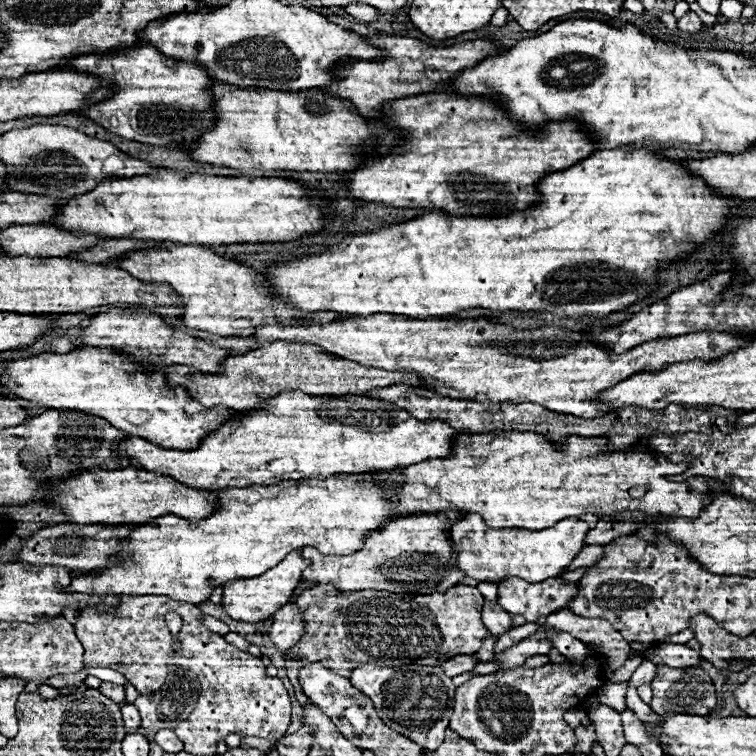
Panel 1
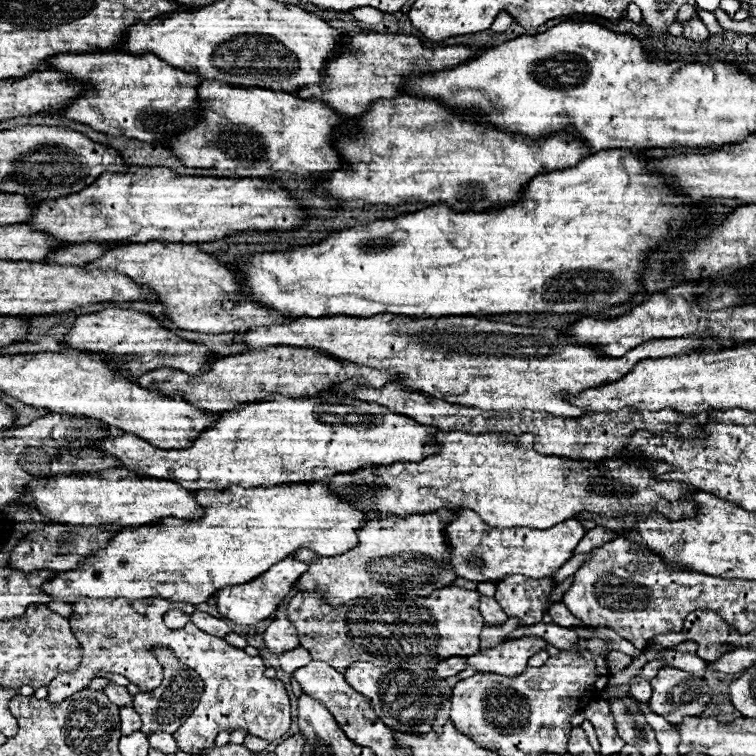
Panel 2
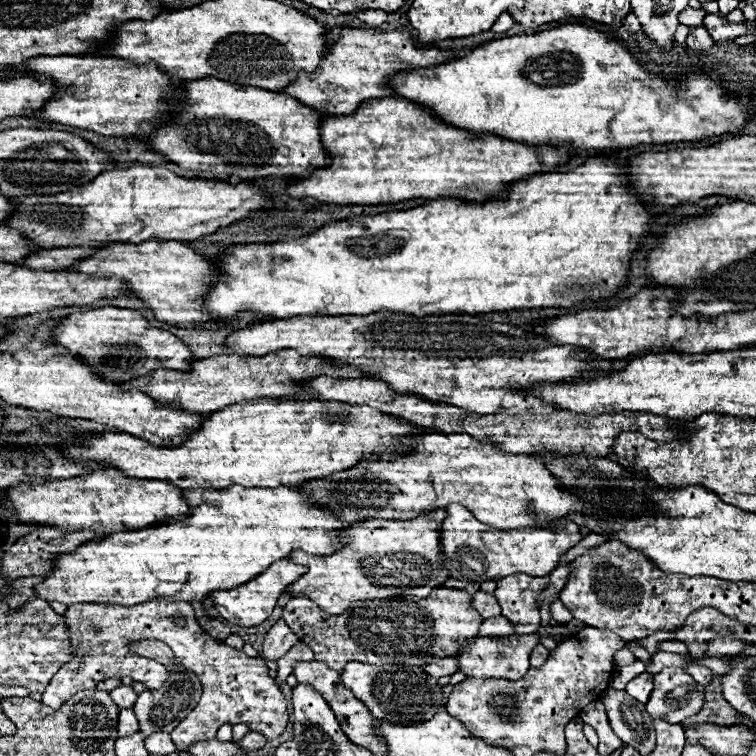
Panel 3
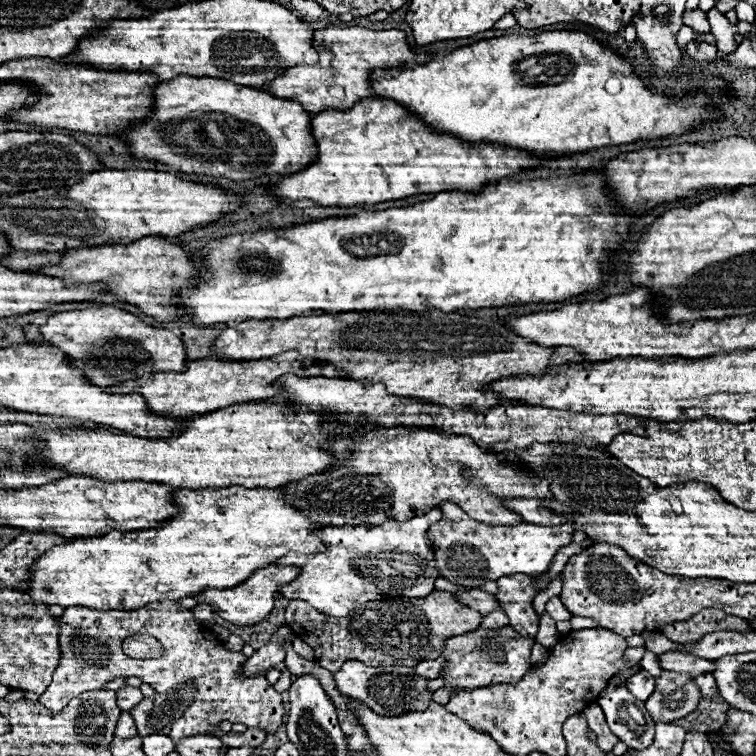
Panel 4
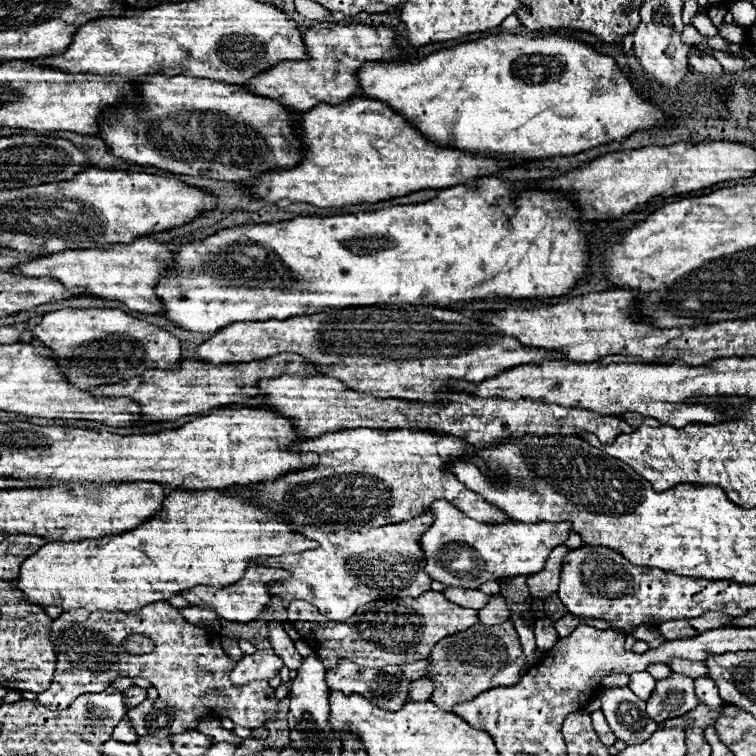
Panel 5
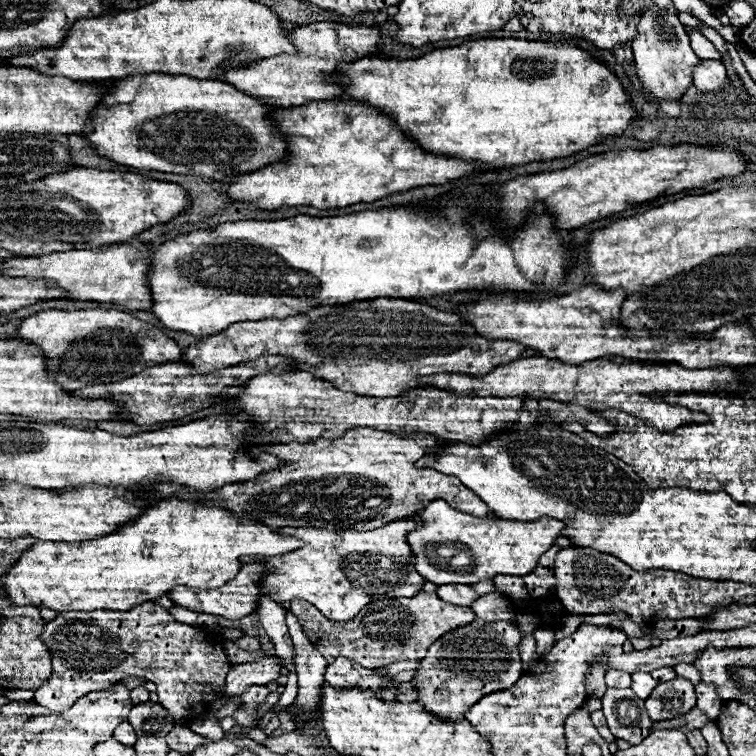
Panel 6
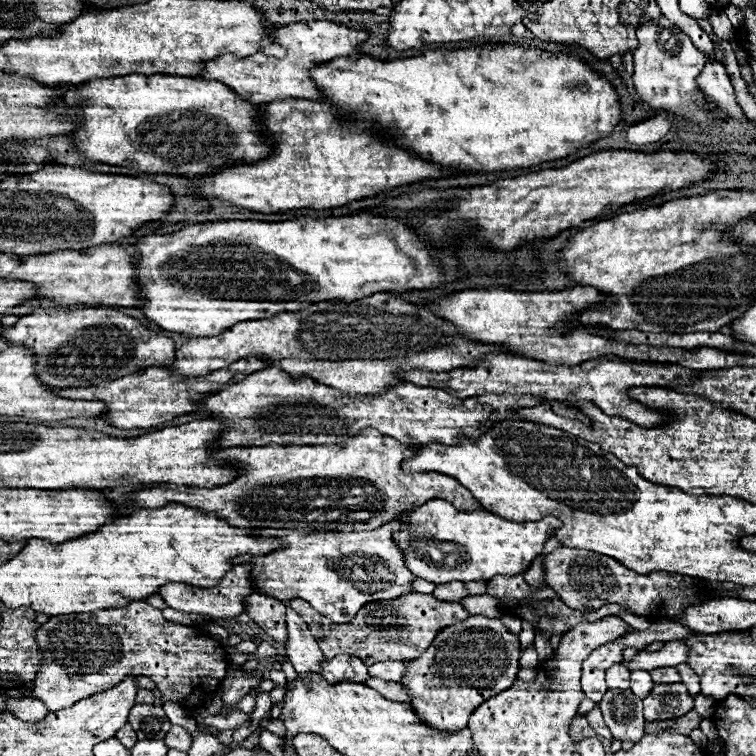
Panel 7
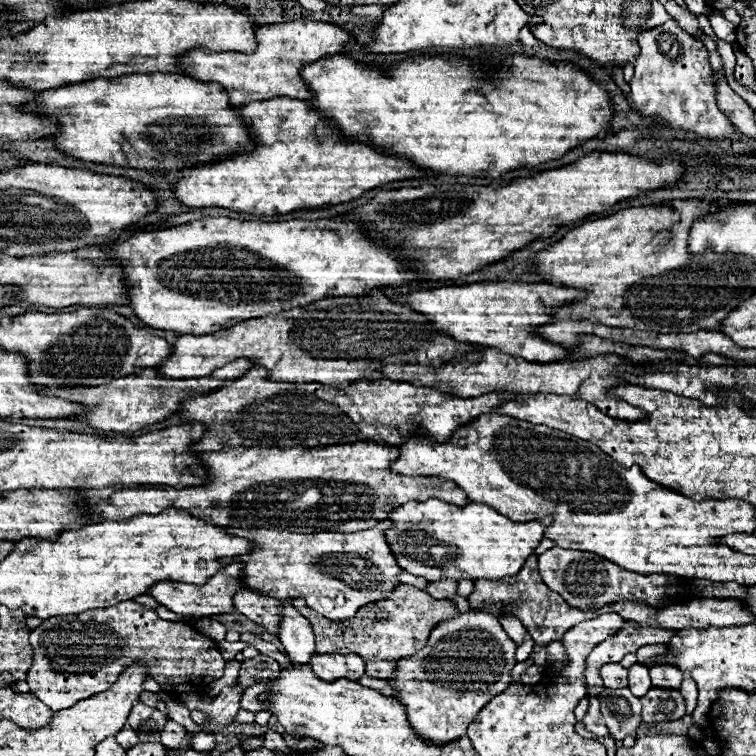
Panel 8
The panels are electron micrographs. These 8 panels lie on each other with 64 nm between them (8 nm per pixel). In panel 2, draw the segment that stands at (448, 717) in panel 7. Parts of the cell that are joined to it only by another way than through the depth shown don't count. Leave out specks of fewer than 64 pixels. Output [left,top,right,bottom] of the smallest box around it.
[468,638,546,676]

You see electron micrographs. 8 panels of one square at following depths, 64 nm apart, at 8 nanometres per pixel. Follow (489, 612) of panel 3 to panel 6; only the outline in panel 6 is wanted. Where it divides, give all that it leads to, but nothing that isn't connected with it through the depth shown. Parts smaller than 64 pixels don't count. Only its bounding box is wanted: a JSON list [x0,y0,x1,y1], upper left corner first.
[436,584,480,606]

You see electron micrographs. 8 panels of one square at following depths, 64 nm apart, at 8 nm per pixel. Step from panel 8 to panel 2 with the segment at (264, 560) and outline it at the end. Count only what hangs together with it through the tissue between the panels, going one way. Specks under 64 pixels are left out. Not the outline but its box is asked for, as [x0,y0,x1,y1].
[294,510,458,606]

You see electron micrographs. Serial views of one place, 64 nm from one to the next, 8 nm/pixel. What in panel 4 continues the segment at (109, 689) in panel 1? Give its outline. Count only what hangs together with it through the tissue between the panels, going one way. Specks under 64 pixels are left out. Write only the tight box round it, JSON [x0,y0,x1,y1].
[116,686,144,710]

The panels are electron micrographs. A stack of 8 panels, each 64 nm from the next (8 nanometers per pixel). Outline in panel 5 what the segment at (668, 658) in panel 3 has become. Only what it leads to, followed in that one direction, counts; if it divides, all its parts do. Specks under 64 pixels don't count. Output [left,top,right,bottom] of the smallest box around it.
[668,658,706,678]

